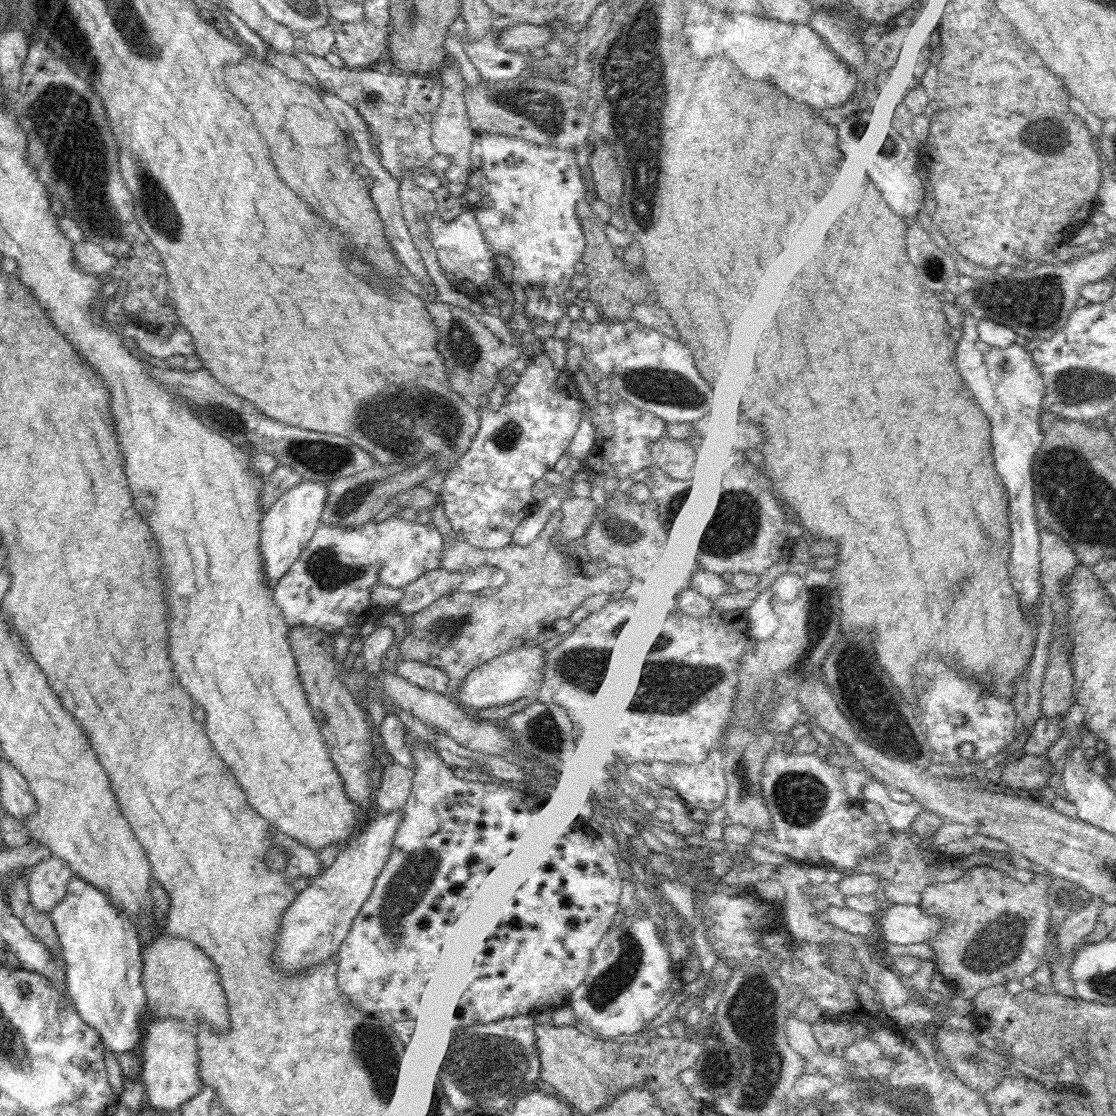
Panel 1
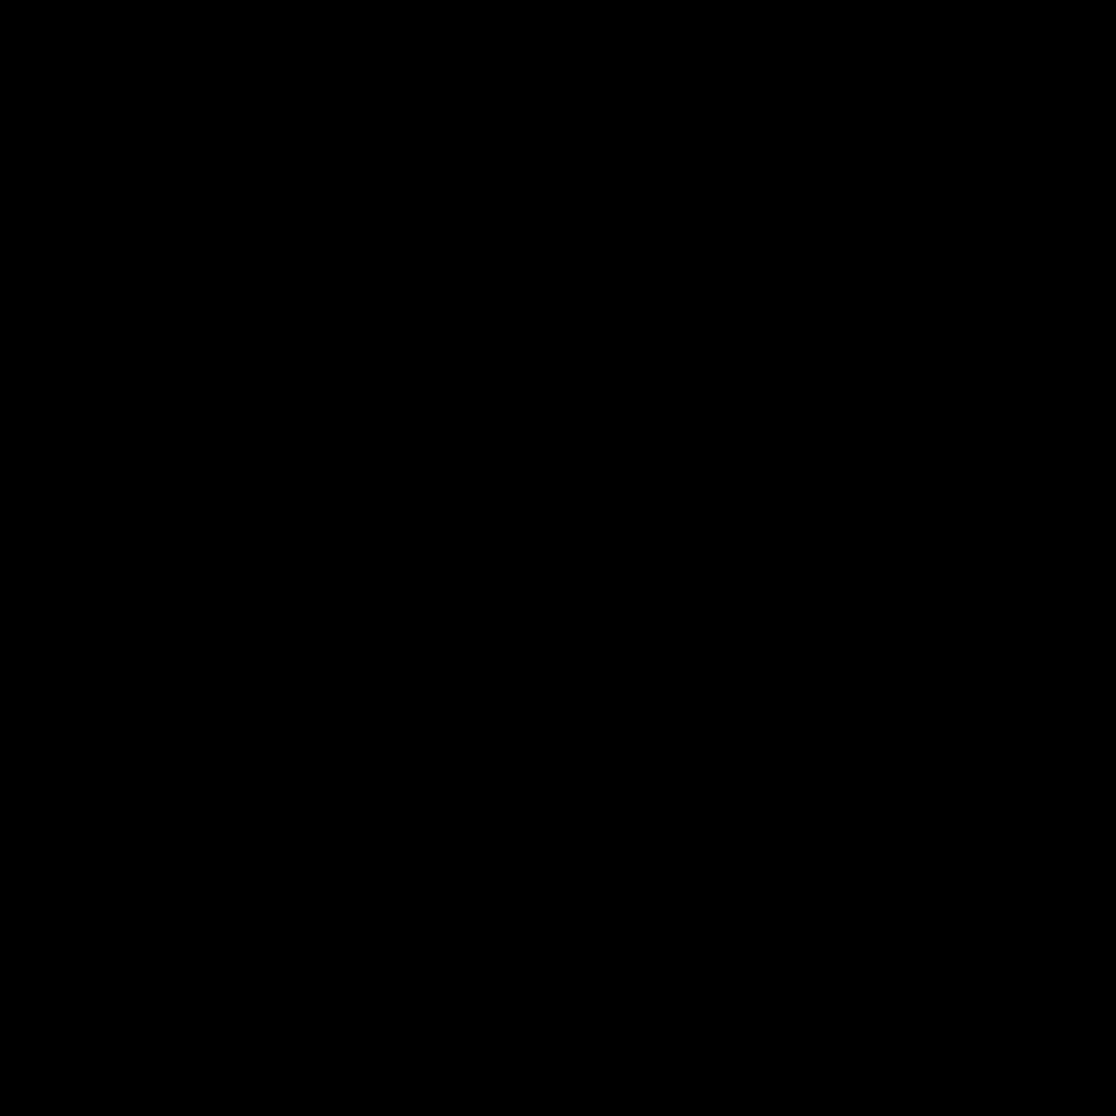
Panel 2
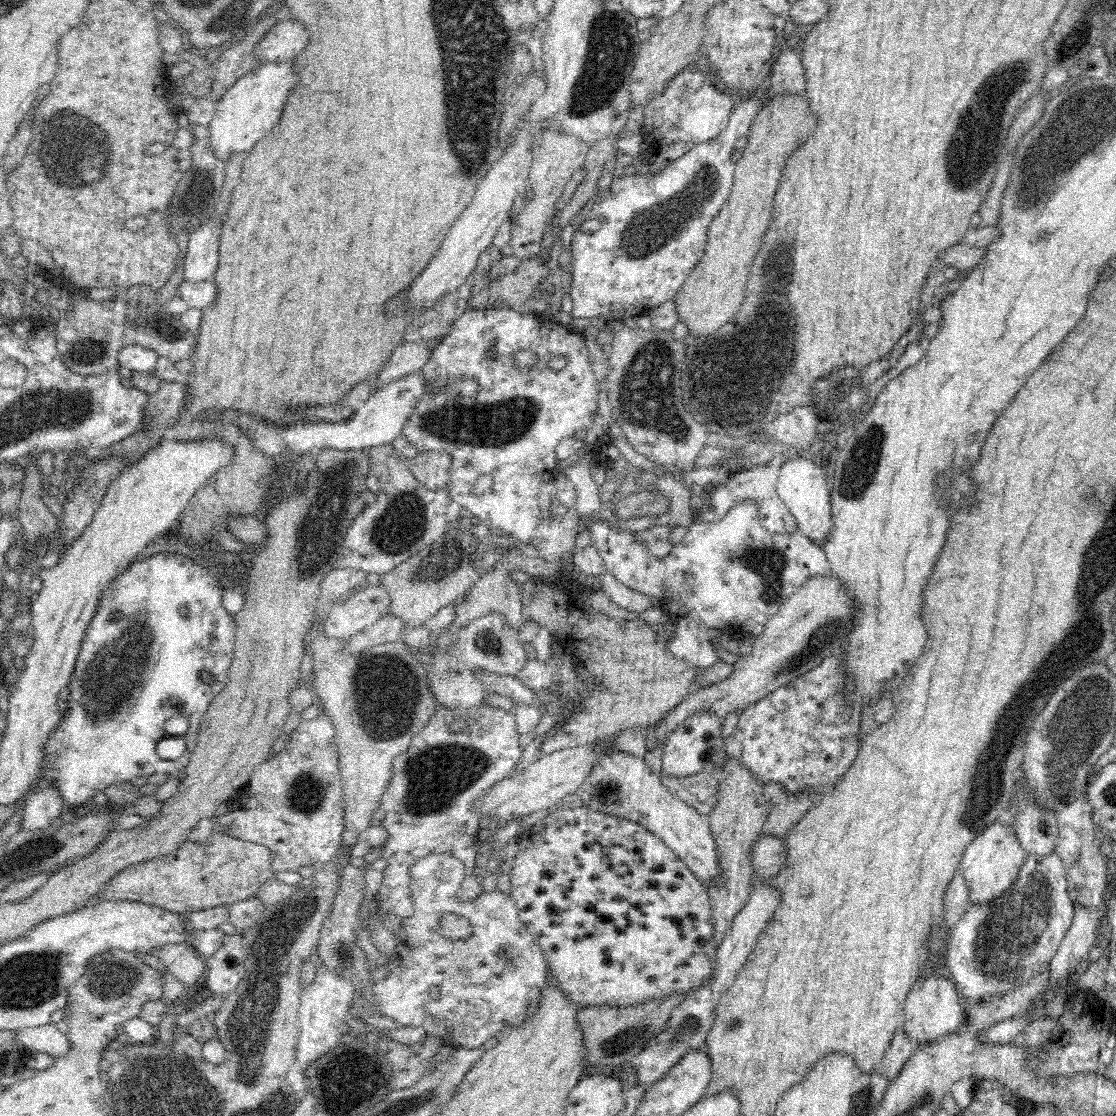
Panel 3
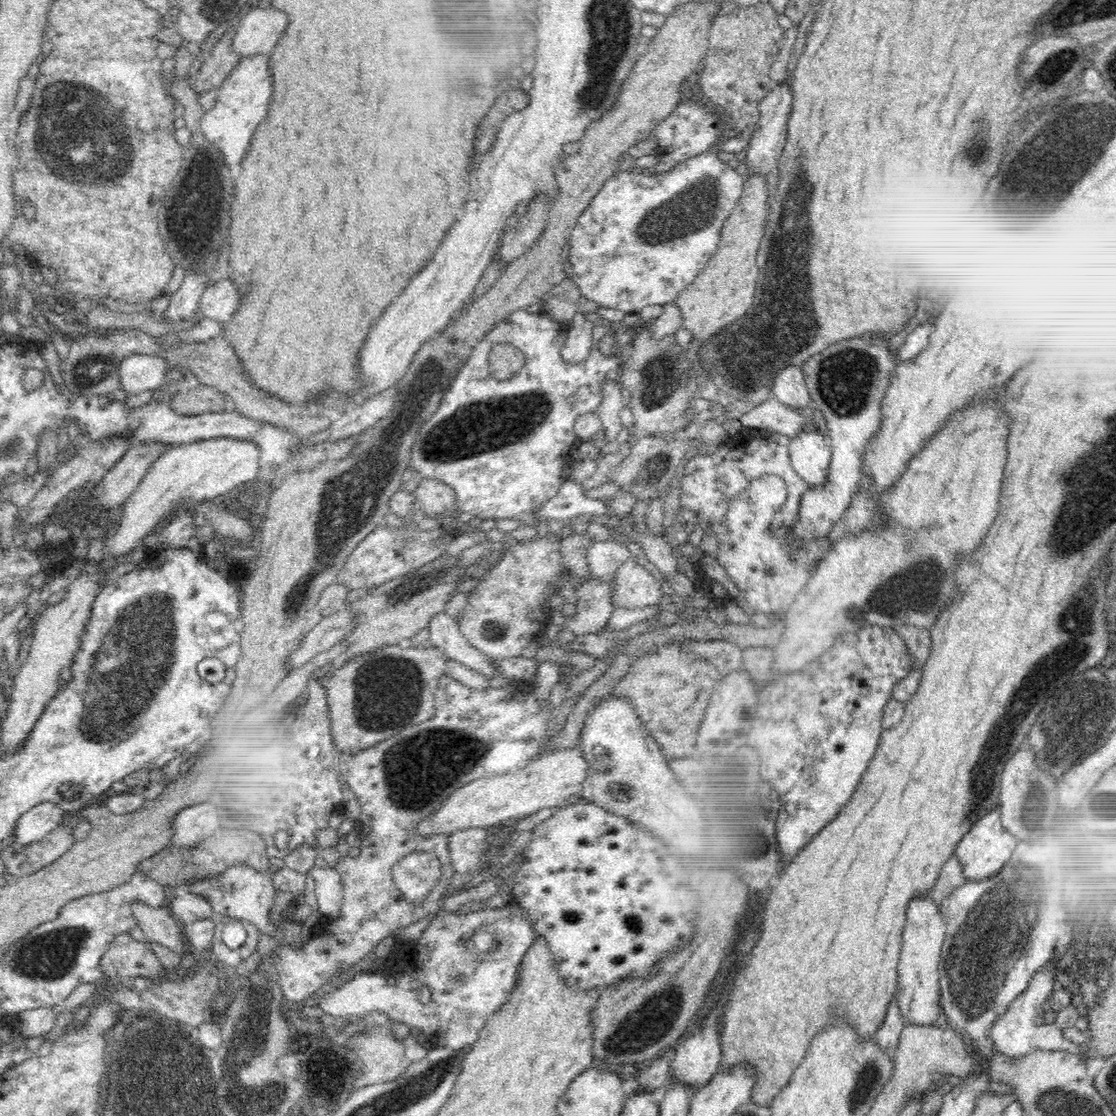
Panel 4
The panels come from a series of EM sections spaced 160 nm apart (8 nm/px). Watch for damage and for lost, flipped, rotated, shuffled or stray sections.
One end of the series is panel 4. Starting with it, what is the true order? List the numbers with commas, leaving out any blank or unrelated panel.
4, 3, 1

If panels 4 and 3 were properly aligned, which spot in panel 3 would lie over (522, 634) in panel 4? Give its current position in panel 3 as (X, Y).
(513, 641)

